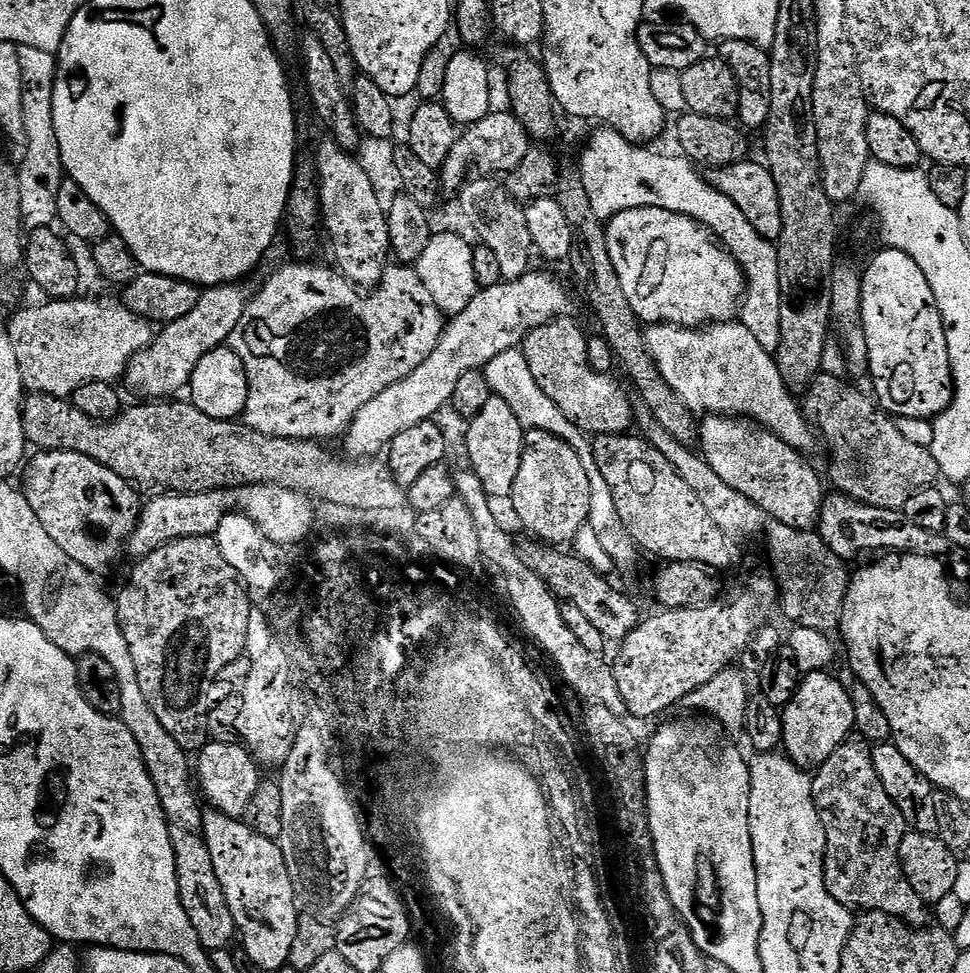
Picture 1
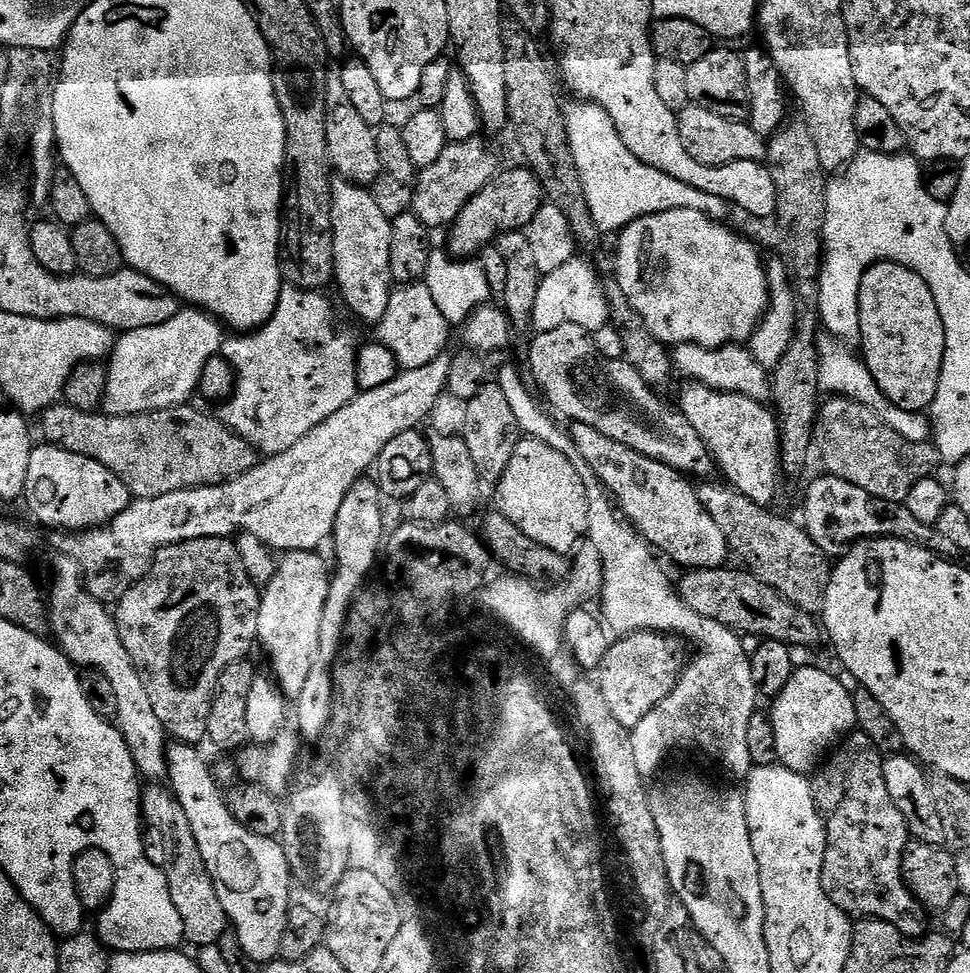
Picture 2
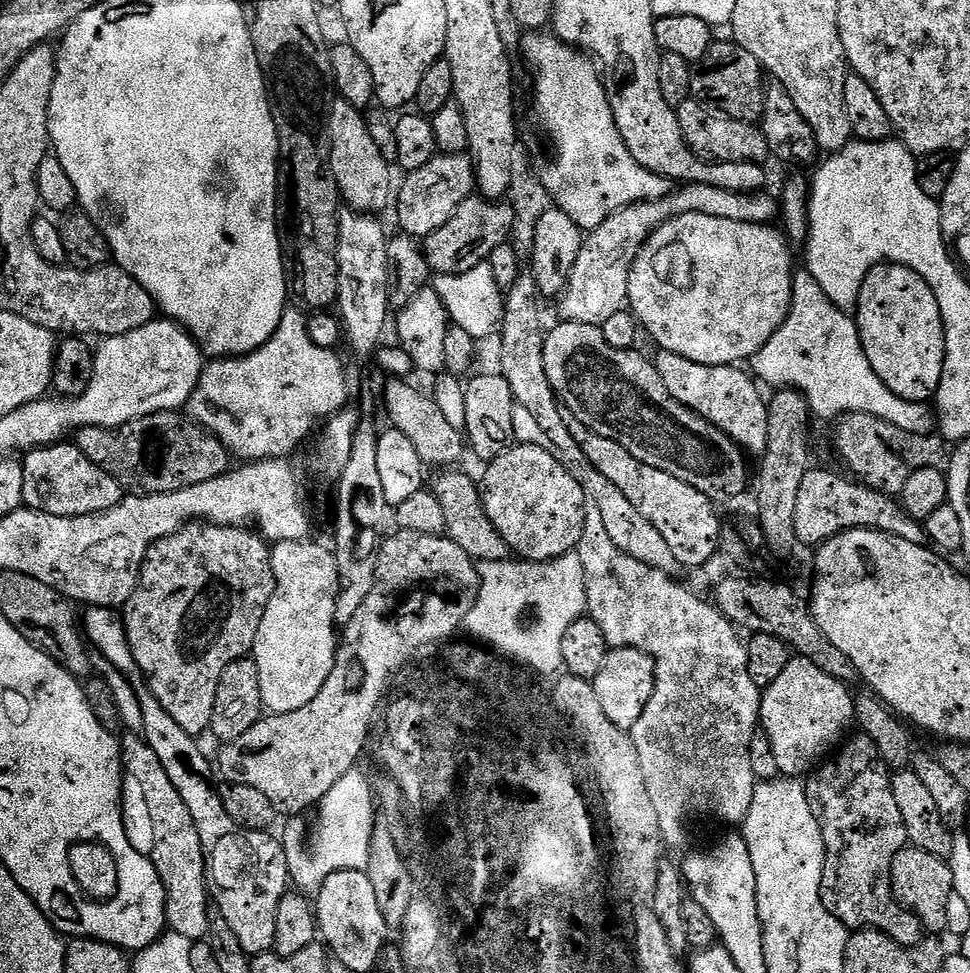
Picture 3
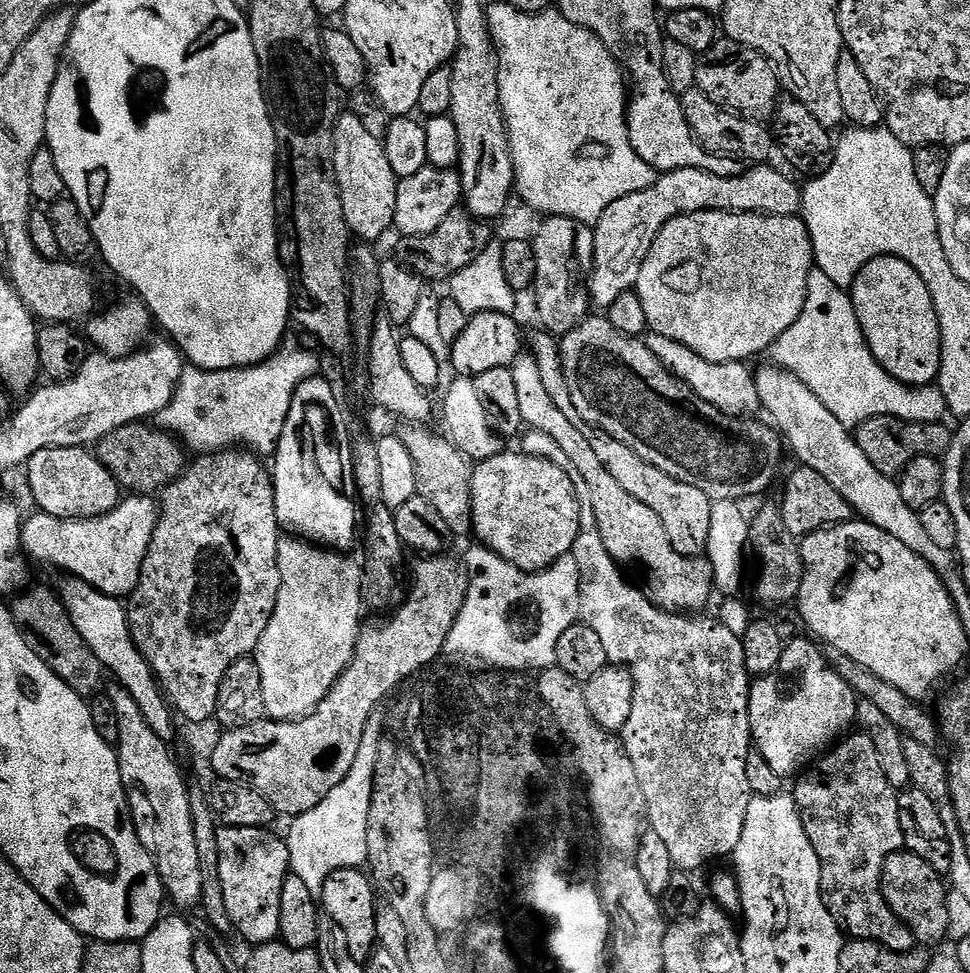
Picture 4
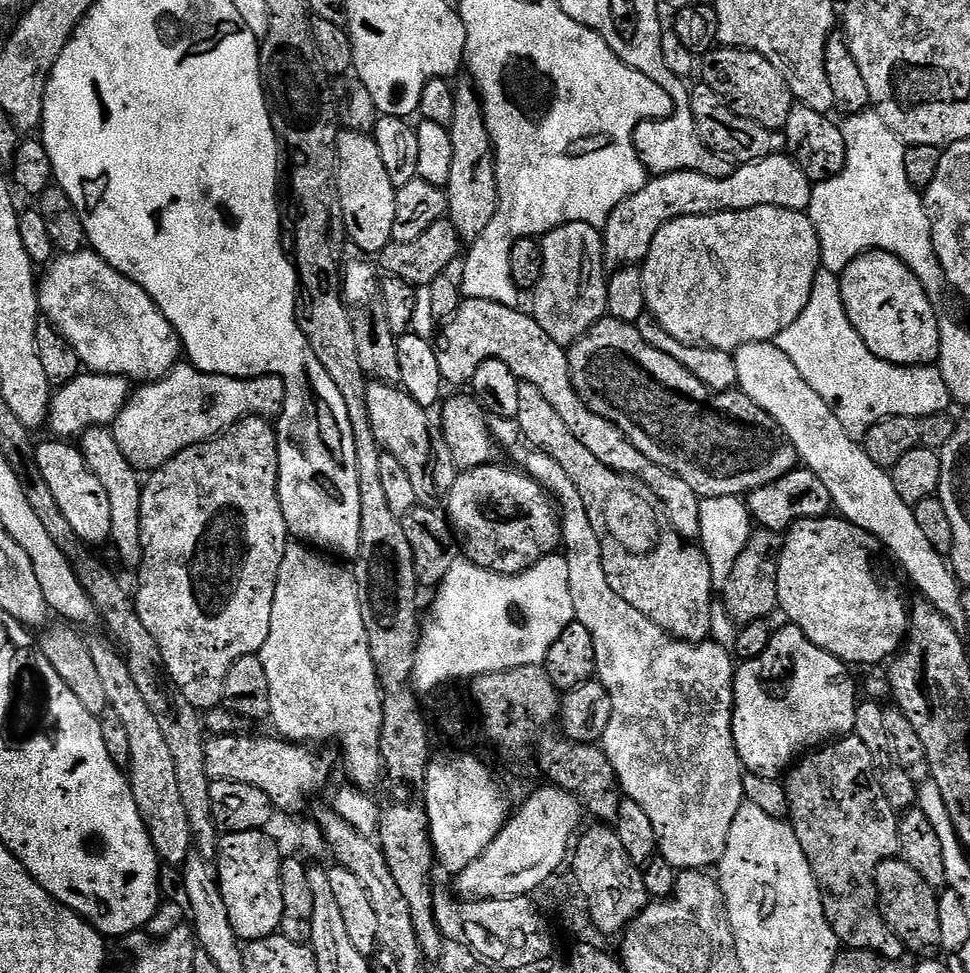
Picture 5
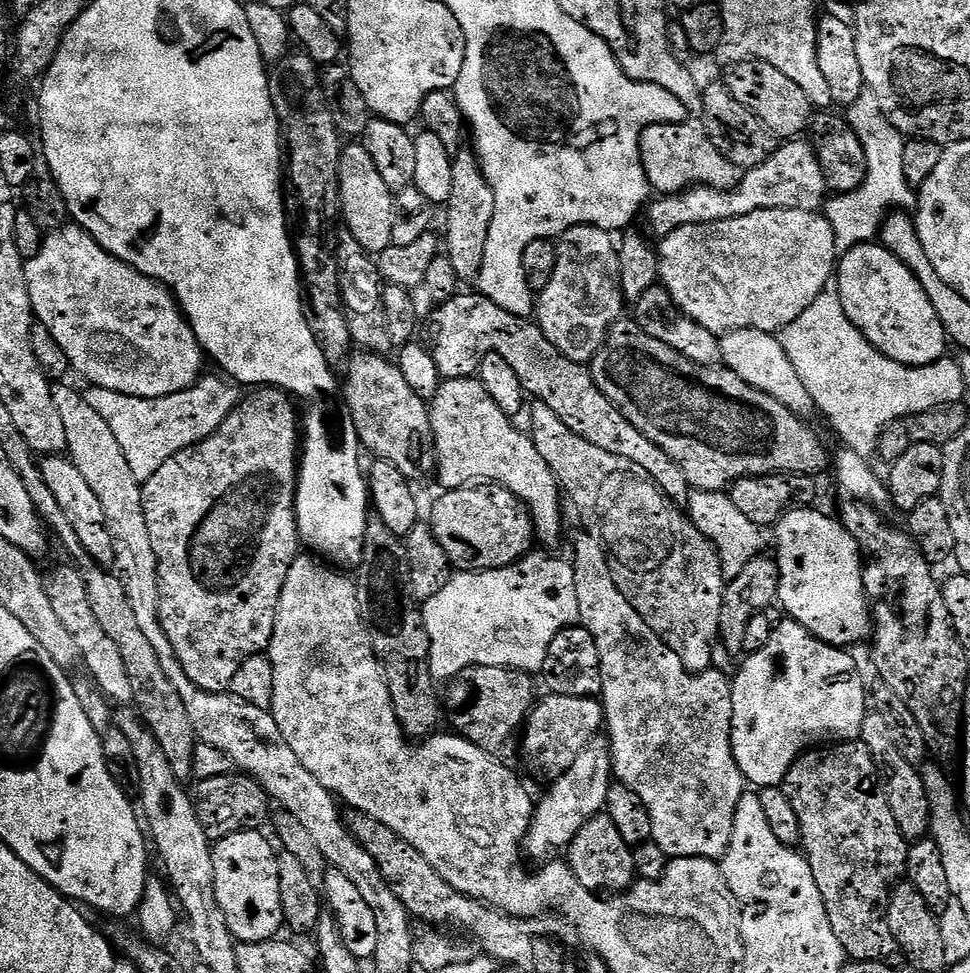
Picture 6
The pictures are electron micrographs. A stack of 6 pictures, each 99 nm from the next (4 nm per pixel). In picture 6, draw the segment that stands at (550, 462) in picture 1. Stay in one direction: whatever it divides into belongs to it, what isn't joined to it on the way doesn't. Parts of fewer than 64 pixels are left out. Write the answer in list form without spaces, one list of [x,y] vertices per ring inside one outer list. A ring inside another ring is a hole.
[[[491,482],[445,491],[432,508],[432,533],[442,542],[453,569],[482,572],[485,568],[505,568],[533,551],[534,533],[528,509],[510,490]]]

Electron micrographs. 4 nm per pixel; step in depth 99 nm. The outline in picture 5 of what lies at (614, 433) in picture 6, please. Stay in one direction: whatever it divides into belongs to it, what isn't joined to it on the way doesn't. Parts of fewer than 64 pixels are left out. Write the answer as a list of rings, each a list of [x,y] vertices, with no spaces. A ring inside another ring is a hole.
[[[465,299],[460,309],[443,325],[436,342],[437,358],[443,381],[447,384],[467,385],[473,374],[487,360],[501,360],[510,366],[510,370],[519,380],[526,384],[533,384],[542,390],[546,402],[558,410],[558,418],[570,426],[570,434],[594,454],[602,466],[610,466],[610,470],[622,472],[625,476],[637,476],[659,498],[668,513],[668,521],[676,529],[679,536],[692,542],[700,535],[699,506],[701,497],[682,478],[678,478],[670,470],[650,462],[646,454],[629,442],[606,418],[594,414],[594,410],[578,394],[574,388],[568,354],[565,345],[554,342],[550,334],[538,326],[538,322],[527,311],[520,308],[502,306],[498,302],[489,300]]]

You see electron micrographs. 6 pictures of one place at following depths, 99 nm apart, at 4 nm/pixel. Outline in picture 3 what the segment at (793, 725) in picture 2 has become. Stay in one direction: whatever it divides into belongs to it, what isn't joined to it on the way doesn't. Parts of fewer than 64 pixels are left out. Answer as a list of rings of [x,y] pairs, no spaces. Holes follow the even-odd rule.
[[[797,655],[789,659],[778,678],[774,678],[774,682],[770,682],[770,686],[763,689],[760,697],[759,727],[770,738],[770,746],[774,746],[774,759],[778,762],[781,777],[807,777],[814,766],[819,765],[845,739],[844,731],[847,730],[848,723],[853,723],[856,715],[856,701],[853,693],[848,693],[848,688],[845,681],[826,674],[826,670],[818,670],[812,660]]]

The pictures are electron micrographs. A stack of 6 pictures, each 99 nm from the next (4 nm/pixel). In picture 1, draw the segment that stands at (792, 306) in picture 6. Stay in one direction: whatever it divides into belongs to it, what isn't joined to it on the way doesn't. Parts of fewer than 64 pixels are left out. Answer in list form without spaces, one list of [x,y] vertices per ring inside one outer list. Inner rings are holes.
[[[631,208],[619,212],[607,221],[610,262],[618,270],[622,291],[634,314],[645,325],[675,322],[685,326],[704,326],[709,322],[728,322],[741,311],[746,281],[740,263],[703,224],[670,210],[661,208]]]

